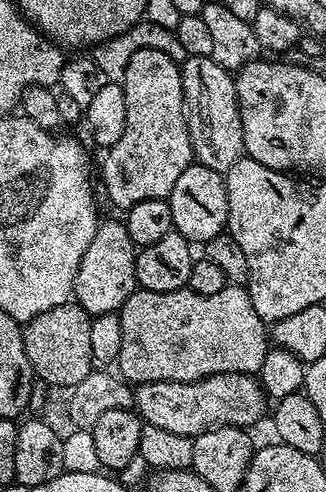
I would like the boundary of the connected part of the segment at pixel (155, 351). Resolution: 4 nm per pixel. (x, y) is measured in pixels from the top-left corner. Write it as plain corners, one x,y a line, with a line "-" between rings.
229,285
221,289
221,293
212,293
210,297
198,295
190,289
137,289
117,314
121,321
121,353
117,371
132,385
153,381
196,383
199,379
221,373
255,375
261,369
269,350
268,324
264,323
261,317
257,317
257,309
253,309
253,301
243,285

